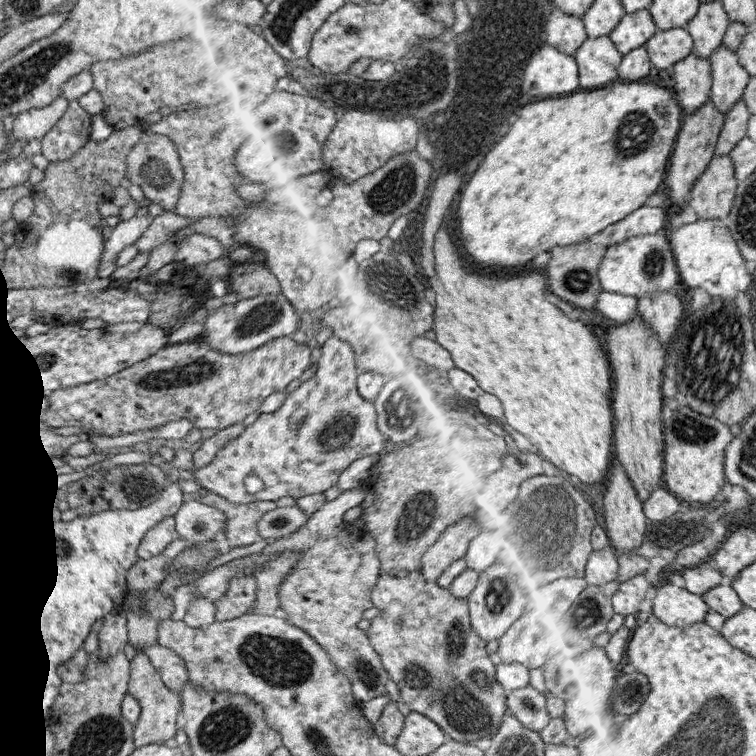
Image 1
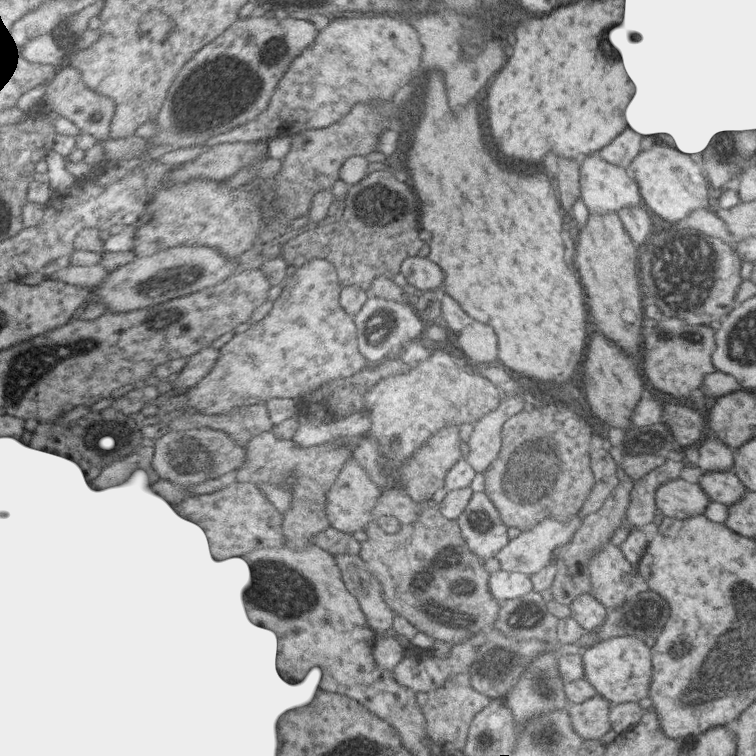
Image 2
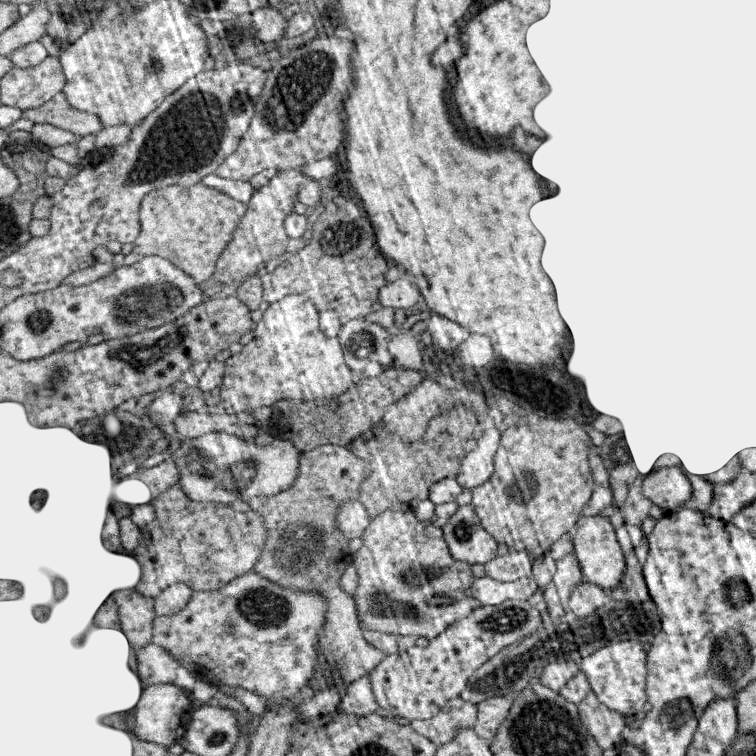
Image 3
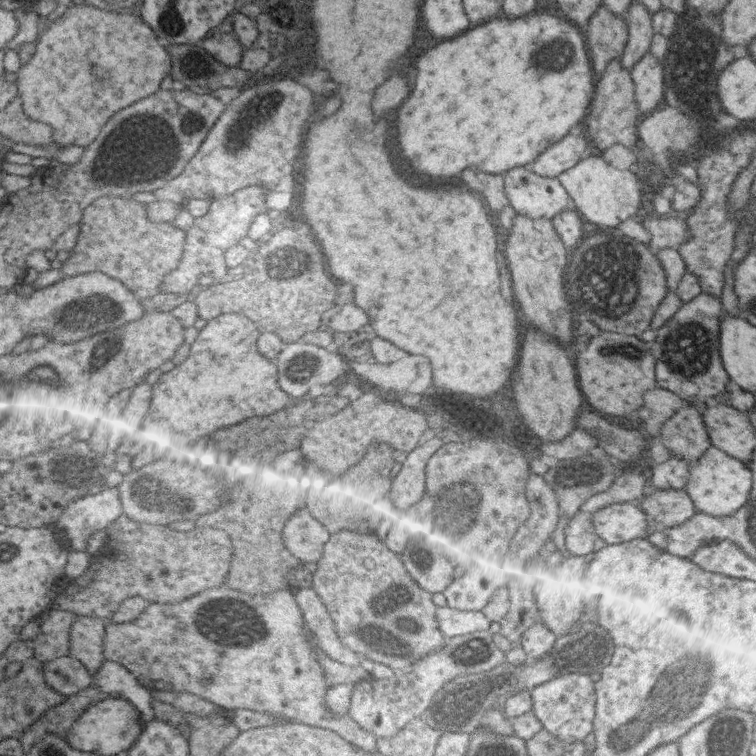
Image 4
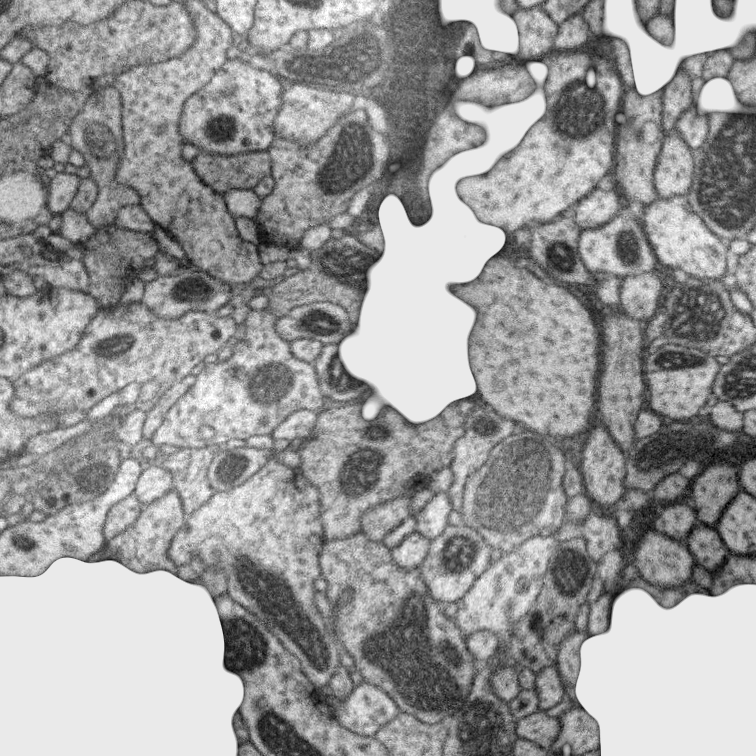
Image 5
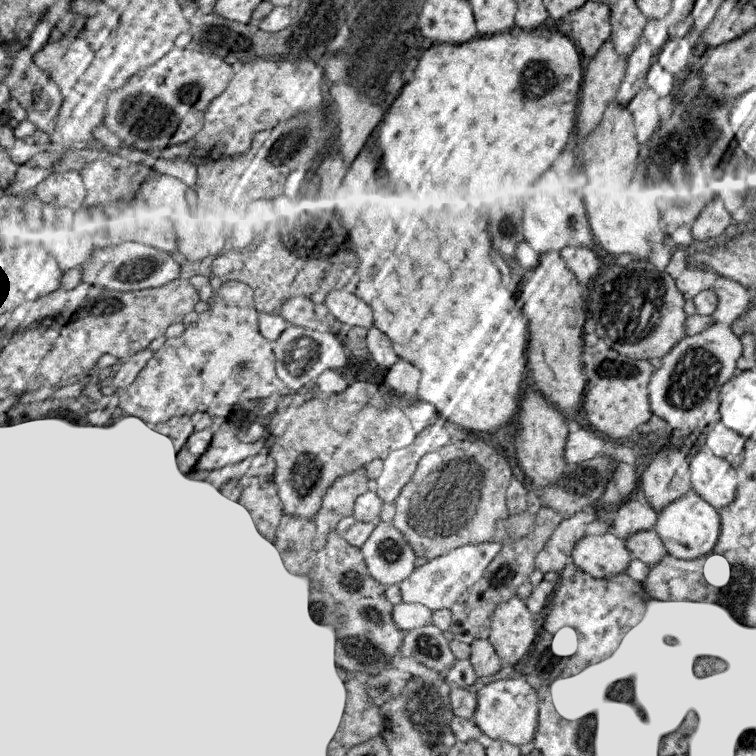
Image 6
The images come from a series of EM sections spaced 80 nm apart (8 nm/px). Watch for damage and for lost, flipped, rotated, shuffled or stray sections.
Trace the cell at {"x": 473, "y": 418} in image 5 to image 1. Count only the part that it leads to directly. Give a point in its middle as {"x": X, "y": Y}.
{"x": 502, "y": 487}

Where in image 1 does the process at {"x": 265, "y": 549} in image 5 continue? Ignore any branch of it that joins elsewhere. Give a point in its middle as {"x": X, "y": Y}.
{"x": 326, "y": 592}

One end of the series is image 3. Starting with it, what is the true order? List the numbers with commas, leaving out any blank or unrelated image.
3, 4, 2, 6, 1, 5

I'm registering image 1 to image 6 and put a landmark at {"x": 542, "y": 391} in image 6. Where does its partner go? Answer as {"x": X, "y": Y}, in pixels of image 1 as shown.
{"x": 622, "y": 445}

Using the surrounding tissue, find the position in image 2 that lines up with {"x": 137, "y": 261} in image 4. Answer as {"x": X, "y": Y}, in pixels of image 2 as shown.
{"x": 212, "y": 224}

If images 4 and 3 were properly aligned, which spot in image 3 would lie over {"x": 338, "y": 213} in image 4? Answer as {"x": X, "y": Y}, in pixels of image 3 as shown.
{"x": 390, "y": 181}

